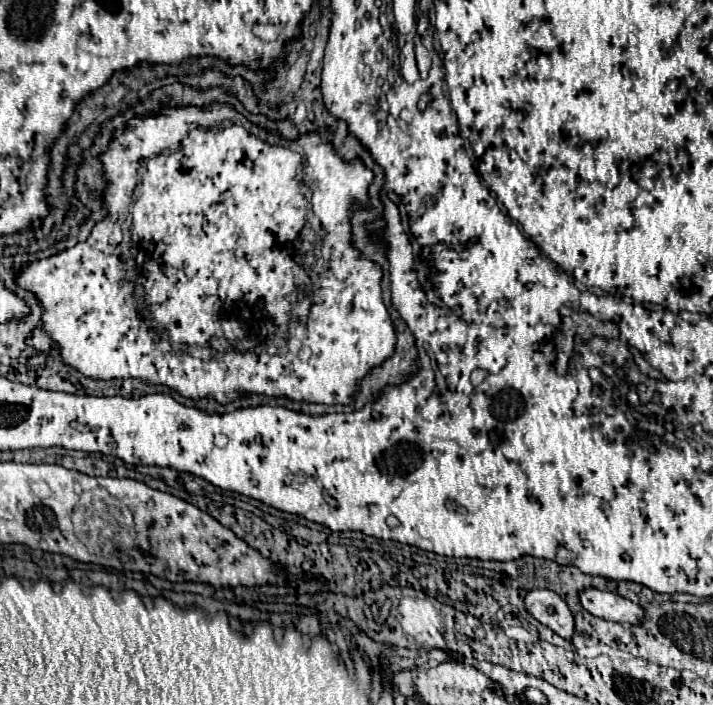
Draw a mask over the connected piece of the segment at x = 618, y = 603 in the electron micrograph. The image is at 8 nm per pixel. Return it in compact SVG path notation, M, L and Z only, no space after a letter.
M588 588L580 594L580 602L590 614L610 622L630 622L630 624L644 622L642 606L608 590L602 592L598 588Z

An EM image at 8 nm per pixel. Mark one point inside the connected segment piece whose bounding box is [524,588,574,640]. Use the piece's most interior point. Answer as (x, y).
(547, 607)

